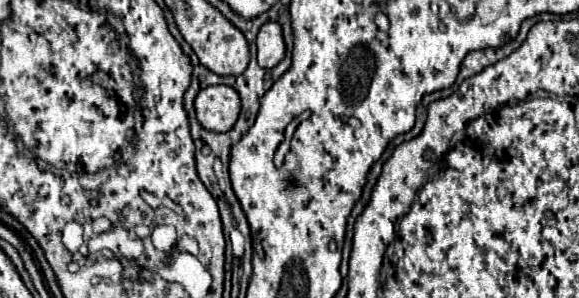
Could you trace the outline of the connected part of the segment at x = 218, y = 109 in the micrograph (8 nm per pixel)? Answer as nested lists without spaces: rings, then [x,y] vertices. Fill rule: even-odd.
[[[229,85],[205,87],[195,99],[195,111],[199,123],[207,131],[229,131],[241,113],[239,93]]]

